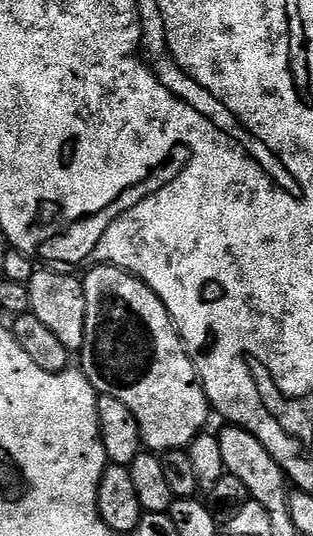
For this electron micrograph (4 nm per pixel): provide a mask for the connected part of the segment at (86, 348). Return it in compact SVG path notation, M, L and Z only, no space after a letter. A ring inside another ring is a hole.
M98 264L96 268L88 268L82 273L81 279L85 290L85 342L81 349L81 357L83 356L81 371L83 375L95 387L96 393L117 398L121 402L125 402L125 406L129 406L129 410L133 410L133 418L137 418L137 426L141 426L143 443L150 451L162 454L178 448L187 449L199 437L199 433L208 427L207 412L209 413L209 405L203 385L199 382L199 375L195 373L193 362L188 358L187 352L183 348L183 339L180 338L175 323L171 321L167 307L163 305L161 298L157 298L155 291L144 280L138 280L132 272L126 272L123 268L115 268L112 264Z

